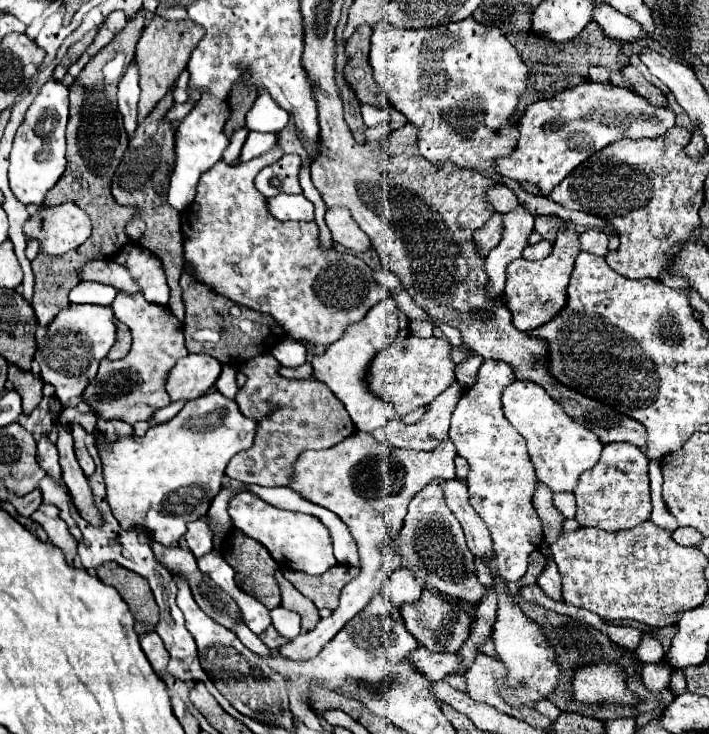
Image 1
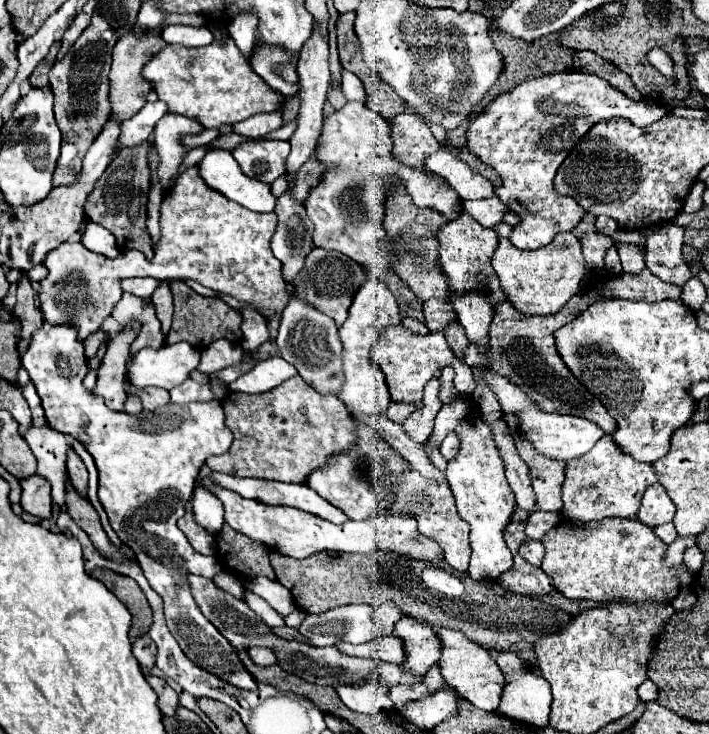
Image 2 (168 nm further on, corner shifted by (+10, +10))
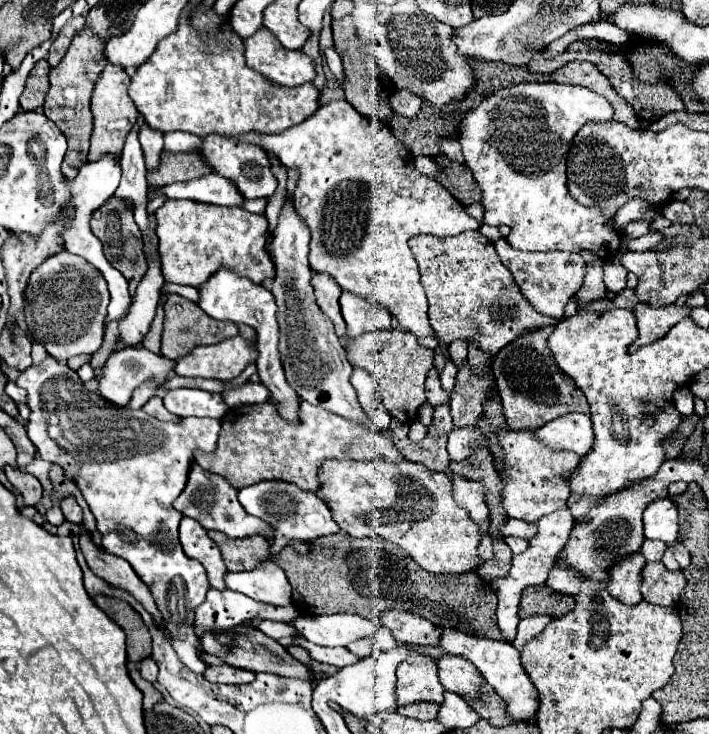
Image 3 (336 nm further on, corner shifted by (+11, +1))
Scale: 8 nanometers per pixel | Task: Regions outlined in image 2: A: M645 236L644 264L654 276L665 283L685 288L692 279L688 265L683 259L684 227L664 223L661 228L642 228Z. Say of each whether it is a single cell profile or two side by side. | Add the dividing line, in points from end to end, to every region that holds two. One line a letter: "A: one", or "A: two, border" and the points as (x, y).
A: one

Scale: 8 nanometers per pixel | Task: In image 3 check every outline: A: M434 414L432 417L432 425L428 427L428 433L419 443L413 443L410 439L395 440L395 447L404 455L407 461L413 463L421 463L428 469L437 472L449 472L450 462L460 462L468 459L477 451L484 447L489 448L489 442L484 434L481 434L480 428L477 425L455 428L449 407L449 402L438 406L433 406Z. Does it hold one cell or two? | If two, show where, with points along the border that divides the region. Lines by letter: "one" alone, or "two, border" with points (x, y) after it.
A: two, border (455, 428), (447, 434), (446, 438), (446, 450), (450, 461)

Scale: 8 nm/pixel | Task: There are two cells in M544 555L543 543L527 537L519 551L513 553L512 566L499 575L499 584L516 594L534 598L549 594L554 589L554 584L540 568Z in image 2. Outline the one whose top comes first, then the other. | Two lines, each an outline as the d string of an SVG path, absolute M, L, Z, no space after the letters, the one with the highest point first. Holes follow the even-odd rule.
M527 537L519 547L518 553L526 563L533 565L533 567L540 567L545 555L545 549L541 541Z
M518 552L513 553L512 566L499 575L498 582L507 590L534 598L542 598L554 589L553 581L545 571L526 563Z

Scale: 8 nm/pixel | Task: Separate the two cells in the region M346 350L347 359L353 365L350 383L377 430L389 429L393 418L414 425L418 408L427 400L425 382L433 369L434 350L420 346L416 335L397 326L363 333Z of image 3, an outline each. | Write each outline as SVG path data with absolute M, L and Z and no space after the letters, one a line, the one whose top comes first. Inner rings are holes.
M397 326L371 331L351 341L347 359L353 366L363 367L378 380L378 395L389 415L404 424L414 425L418 408L427 400L425 382L433 369L435 352L420 346L416 335Z
M353 366L350 383L360 400L360 406L372 418L377 430L389 429L393 417L389 415L388 409L379 399L378 380L363 367Z

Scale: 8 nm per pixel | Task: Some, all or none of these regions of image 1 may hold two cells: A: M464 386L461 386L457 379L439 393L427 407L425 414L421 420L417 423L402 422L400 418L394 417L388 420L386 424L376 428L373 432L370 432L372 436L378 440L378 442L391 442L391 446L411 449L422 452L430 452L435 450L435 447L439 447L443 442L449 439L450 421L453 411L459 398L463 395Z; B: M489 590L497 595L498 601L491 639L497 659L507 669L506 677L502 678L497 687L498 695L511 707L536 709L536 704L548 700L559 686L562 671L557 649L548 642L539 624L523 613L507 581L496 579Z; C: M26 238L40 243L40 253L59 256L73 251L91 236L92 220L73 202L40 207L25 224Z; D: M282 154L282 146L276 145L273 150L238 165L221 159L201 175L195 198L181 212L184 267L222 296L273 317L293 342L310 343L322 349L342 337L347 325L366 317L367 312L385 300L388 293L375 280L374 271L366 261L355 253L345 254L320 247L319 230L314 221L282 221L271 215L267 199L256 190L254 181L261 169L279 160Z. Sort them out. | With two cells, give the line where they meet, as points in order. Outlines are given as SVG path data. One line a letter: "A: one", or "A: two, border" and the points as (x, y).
A: one
B: one
C: one
D: one

